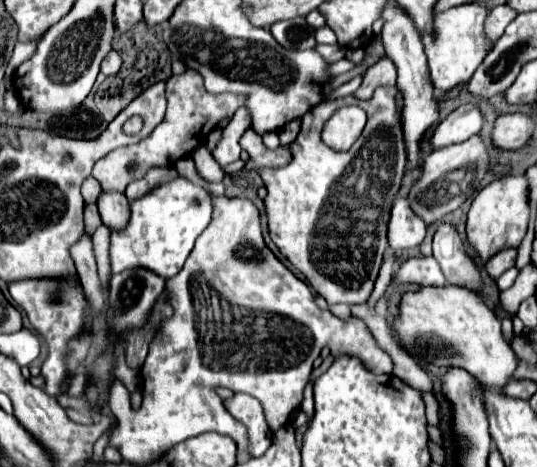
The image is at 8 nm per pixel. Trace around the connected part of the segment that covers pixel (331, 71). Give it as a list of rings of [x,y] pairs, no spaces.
[[[346,58],[341,59],[335,63],[332,63],[327,72],[330,76],[337,76],[339,74],[345,73],[353,69],[355,65],[348,61]]]

